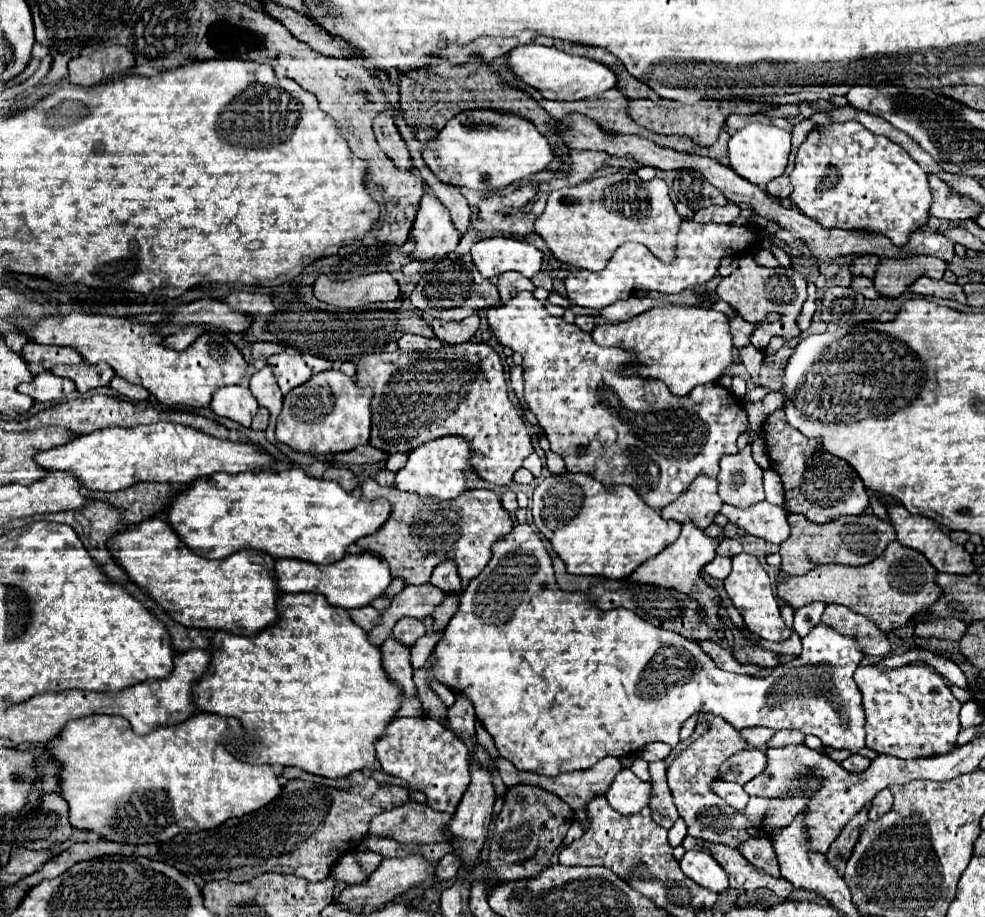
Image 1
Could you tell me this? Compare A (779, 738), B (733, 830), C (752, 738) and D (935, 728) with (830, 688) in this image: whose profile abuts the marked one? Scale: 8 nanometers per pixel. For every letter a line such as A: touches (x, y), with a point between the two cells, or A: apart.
A: touches (791, 729)
B: touches (726, 722)
C: touches (757, 725)
D: touches (861, 703)

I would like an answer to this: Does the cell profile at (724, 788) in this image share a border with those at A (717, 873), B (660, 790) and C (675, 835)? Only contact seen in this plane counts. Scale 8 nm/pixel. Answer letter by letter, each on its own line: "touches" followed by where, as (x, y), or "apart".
A: apart
B: apart
C: apart

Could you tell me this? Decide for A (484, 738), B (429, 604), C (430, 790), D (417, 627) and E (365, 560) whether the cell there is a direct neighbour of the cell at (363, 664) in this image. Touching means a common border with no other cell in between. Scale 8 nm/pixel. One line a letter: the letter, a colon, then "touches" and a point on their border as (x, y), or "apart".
A: apart
B: touches (371, 640)
C: touches (381, 738)
D: apart
E: touches (320, 594)

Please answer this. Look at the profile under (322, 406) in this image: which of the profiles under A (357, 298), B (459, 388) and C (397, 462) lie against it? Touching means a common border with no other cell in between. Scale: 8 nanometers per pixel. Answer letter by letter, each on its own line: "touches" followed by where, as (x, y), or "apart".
A: apart
B: touches (370, 405)
C: apart

